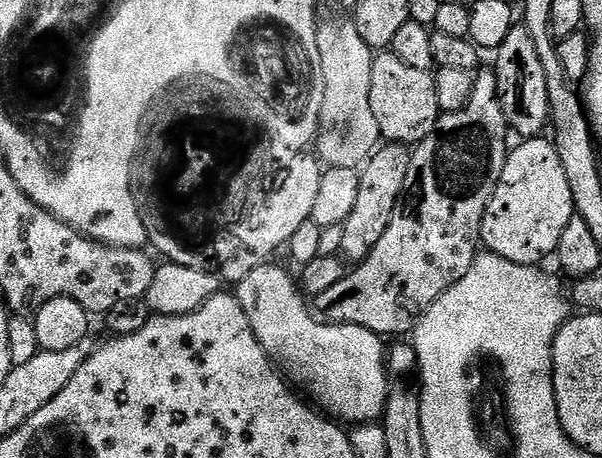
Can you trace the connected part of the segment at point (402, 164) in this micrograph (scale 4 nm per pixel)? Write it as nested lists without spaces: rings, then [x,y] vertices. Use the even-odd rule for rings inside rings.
[[[384,143],[382,147],[371,153],[362,165],[357,186],[357,202],[349,218],[342,224],[345,235],[341,238],[341,256],[348,265],[354,266],[363,261],[381,242],[381,234],[385,234],[389,226],[389,218],[393,218],[393,210],[397,206],[397,198],[405,186],[405,174],[409,174],[411,152],[402,144]]]

